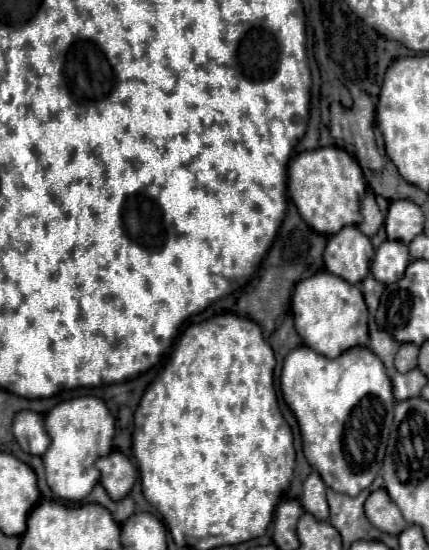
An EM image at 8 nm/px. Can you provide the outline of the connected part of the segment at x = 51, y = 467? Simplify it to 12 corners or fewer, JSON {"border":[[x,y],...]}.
{"border":[[85,395],[45,415],[47,485],[81,501],[99,481],[115,419]]}

